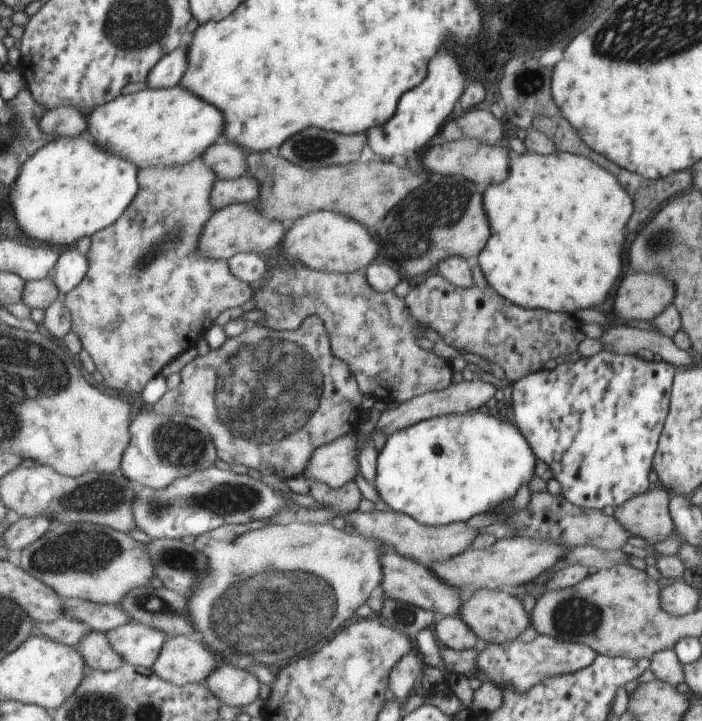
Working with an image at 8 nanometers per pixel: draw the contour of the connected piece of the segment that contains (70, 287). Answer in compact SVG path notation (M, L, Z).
M75 247L61 250L53 272L50 275L54 286L62 295L72 293L84 280L89 270L89 258L80 254Z

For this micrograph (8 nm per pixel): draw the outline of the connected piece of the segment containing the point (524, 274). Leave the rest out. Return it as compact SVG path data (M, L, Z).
M512 151L508 164L510 164L510 174L504 182L490 184L488 188L481 188L482 204L484 204L488 226L490 226L490 238L488 238L486 246L482 248L482 252L477 256L475 262L480 267L488 284L502 298L513 302L517 307L525 309L544 309L555 313L565 312L574 315L578 310L593 309L594 306L600 306L603 300L606 302L606 298L612 292L612 288L614 288L614 284L616 284L616 280L622 272L622 266L624 266L622 248L624 248L624 242L626 242L626 224L628 224L628 220L634 212L632 197L626 192L625 188L620 186L619 180L616 180L608 170L604 170L584 155L575 155L564 151L548 155L530 151L518 154Z

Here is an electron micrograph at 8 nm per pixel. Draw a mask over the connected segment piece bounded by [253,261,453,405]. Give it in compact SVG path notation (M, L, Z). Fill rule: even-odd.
M290 263L286 266L274 266L266 286L258 289L253 295L256 309L264 312L263 328L272 330L298 330L305 317L318 316L331 340L332 354L340 361L347 363L350 372L357 379L360 392L370 394L376 400L389 405L397 405L408 399L417 397L426 392L448 388L452 382L453 368L447 360L439 358L431 350L424 350L418 346L418 338L422 337L422 326L410 314L404 298L396 296L393 291L376 292L370 288L366 273L359 270L352 273L327 273L319 270L310 270L301 264Z

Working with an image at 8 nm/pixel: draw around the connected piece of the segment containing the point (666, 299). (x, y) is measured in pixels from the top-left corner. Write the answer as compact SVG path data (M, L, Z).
M634 272L622 278L622 284L612 300L611 316L616 324L624 325L634 320L653 321L672 303L674 294L674 282L666 280L662 274Z

